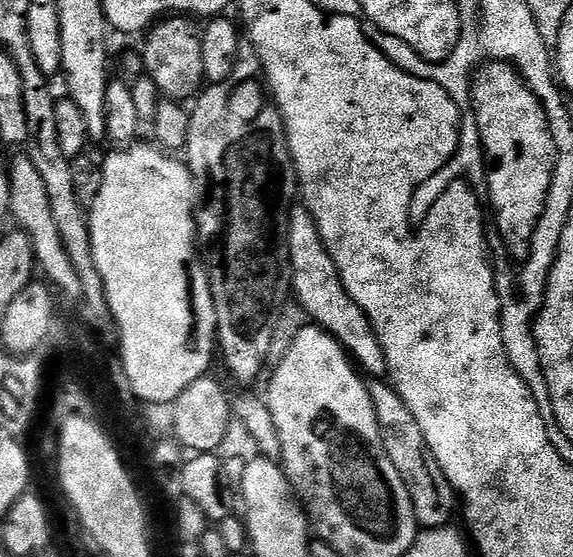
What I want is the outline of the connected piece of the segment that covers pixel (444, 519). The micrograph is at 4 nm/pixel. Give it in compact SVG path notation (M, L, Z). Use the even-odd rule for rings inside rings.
M380 378L367 381L370 402L374 402L374 414L380 427L380 437L384 443L390 462L394 462L394 470L402 478L406 490L412 499L417 525L421 529L442 528L453 523L452 515L458 512L458 497L452 483L442 474L442 466L434 458L430 446L426 446L426 438L422 434L422 426L418 426L418 418L410 414L406 402L396 393L391 383Z

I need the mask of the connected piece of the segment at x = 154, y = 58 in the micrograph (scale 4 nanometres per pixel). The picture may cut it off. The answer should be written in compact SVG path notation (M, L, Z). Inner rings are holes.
M180 14L161 19L147 33L142 51L143 71L157 84L161 97L177 102L191 101L206 84L198 28L192 24L191 19Z

